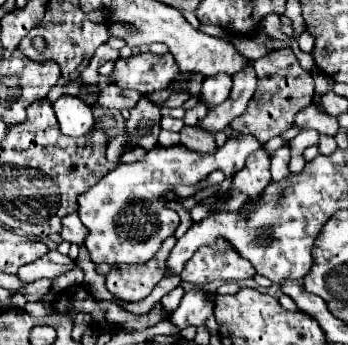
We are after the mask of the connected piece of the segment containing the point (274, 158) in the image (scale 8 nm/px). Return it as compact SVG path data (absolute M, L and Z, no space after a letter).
M283 144L281 148L277 148L277 152L271 154L271 174L273 174L273 180L281 180L283 176L289 174L287 170L287 164L289 164L289 144Z

